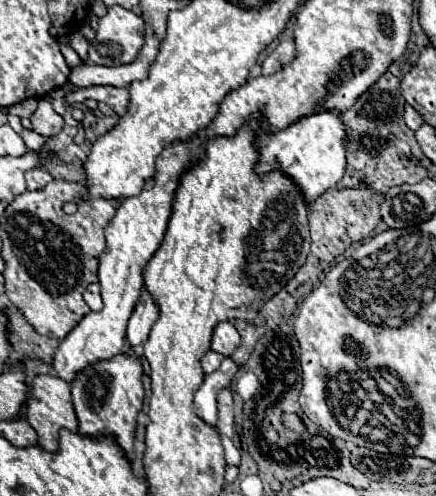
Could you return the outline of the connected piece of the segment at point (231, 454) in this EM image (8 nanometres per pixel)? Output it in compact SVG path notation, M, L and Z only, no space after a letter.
M220 433L220 439L222 439L222 445L224 445L224 451L226 451L226 463L228 466L240 465L240 451L236 449L236 445L232 443L230 437L226 437L224 433Z

